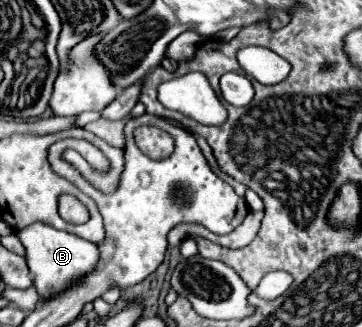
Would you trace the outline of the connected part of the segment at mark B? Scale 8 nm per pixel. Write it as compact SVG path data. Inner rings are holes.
M44 223L28 225L28 229L22 229L18 233L18 239L26 247L28 267L34 273L34 287L38 289L38 295L42 299L64 291L76 279L80 279L82 275L92 271L98 261L98 247L94 243L90 243L82 237L76 237L68 231L52 229L50 225L44 225Z

